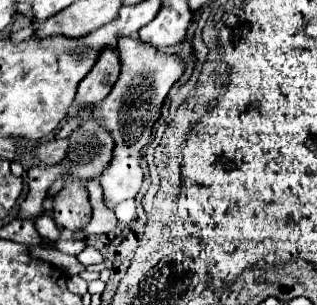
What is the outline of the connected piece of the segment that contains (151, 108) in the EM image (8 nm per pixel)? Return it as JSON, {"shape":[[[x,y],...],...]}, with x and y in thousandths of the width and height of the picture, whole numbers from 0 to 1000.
{"shape":[[[391,121],[372,148],[372,187],[379,252],[360,272],[347,311],[322,331],[322,344],[303,344],[303,357],[284,370],[284,384],[360,449],[353,528],[334,541],[315,580],[328,652],[347,679],[366,679],[391,652],[429,646],[429,633],[442,626],[454,580],[442,548],[442,495],[473,456],[479,410],[505,384],[505,357],[530,298],[587,226],[580,187],[555,174],[505,174],[492,154],[442,134],[435,121]]]}

